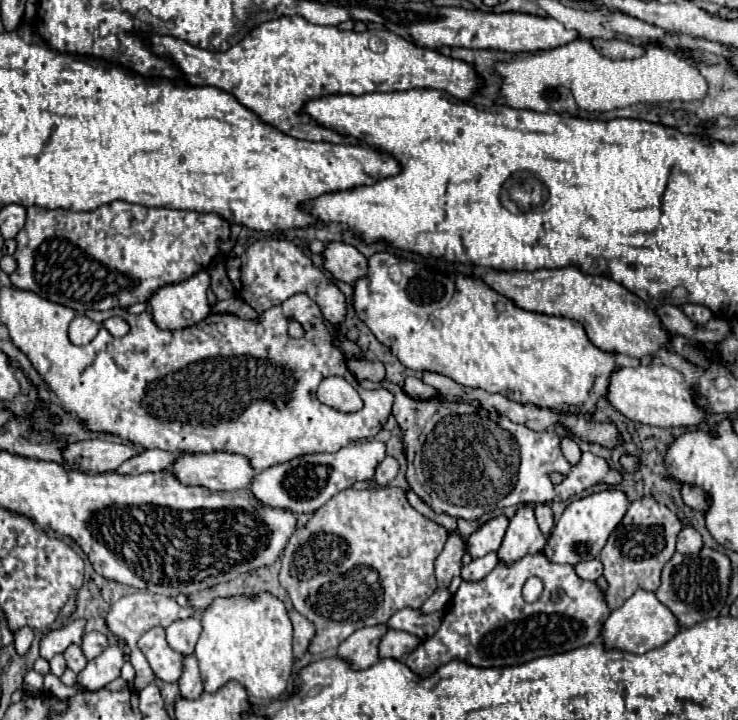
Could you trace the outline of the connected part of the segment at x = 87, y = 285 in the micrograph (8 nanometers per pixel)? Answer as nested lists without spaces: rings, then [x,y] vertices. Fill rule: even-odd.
[[[115,200],[111,204],[99,206],[97,210],[91,212],[71,212],[71,210],[47,210],[47,208],[39,208],[39,206],[31,206],[27,208],[27,222],[21,228],[21,232],[15,236],[17,240],[17,250],[15,250],[15,260],[17,260],[17,270],[9,276],[11,284],[19,290],[27,290],[27,292],[35,292],[37,296],[51,300],[55,304],[63,304],[69,306],[77,312],[87,312],[87,310],[111,310],[111,308],[127,308],[135,302],[147,302],[151,298],[151,294],[165,286],[165,284],[177,284],[181,280],[187,280],[189,276],[201,272],[207,268],[209,262],[213,262],[213,258],[219,254],[219,242],[221,240],[229,240],[231,228],[229,222],[217,214],[199,214],[199,212],[183,212],[183,210],[171,210],[171,208],[145,208],[139,204],[129,204],[123,200]]]

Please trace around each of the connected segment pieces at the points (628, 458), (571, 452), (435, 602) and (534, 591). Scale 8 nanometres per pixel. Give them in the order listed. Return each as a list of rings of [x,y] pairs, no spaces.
[[[625,454],[625,456],[621,456],[621,458],[619,458],[619,464],[621,464],[623,472],[629,472],[629,474],[633,474],[633,472],[639,470],[639,458],[633,456],[633,454]]]
[[[565,436],[565,438],[561,440],[561,448],[563,448],[563,452],[565,452],[565,458],[567,458],[571,464],[577,464],[579,456],[575,456],[575,442],[573,442],[571,436]]]
[[[437,588],[431,598],[421,606],[421,612],[437,612],[437,610],[443,610],[447,604],[451,602],[451,592],[447,588]]]
[[[537,576],[527,578],[527,582],[523,584],[523,600],[525,602],[535,602],[541,594],[543,594],[543,580],[537,578]]]

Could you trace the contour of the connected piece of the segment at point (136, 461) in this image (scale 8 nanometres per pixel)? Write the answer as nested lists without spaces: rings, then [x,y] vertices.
[[[143,450],[137,454],[137,458],[129,458],[123,462],[117,472],[121,474],[135,474],[135,472],[155,472],[163,470],[167,466],[173,466],[177,462],[179,454],[177,452],[167,452],[167,450]]]

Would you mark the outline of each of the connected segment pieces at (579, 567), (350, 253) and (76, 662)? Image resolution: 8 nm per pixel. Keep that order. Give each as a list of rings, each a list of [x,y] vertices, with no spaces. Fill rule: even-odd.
[[[599,558],[593,560],[583,560],[579,564],[575,564],[575,572],[583,578],[583,580],[597,580],[603,574],[603,564]]]
[[[327,242],[323,250],[323,266],[333,278],[353,284],[357,276],[365,274],[365,256],[351,244],[345,242]]]
[[[71,644],[71,646],[63,652],[63,656],[65,656],[67,668],[71,668],[73,672],[81,672],[81,668],[85,668],[85,664],[87,664],[87,658],[83,656],[83,652],[81,652],[81,648],[79,648],[77,644]]]

